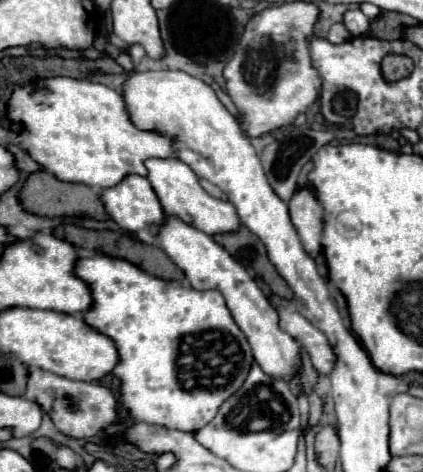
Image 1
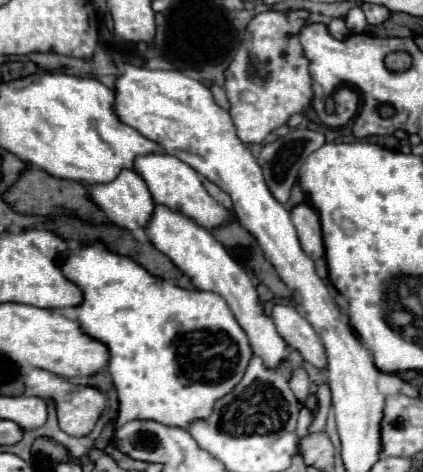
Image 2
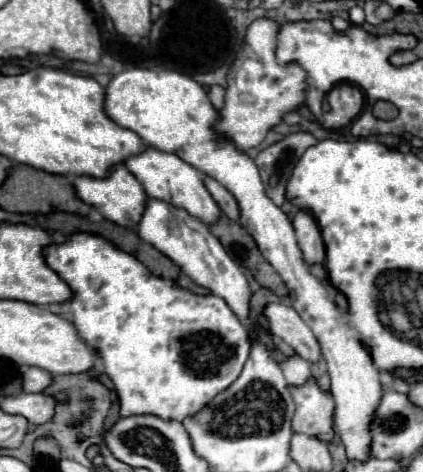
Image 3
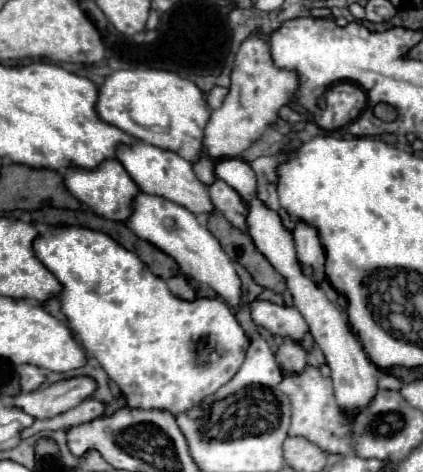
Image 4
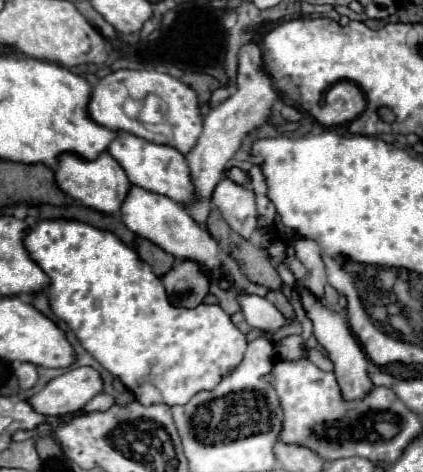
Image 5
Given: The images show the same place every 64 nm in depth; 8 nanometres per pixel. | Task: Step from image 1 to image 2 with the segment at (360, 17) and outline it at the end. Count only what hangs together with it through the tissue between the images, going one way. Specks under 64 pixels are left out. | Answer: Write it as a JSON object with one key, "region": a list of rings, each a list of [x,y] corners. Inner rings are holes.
{"region":[[[358,6],[348,12],[348,16],[346,16],[346,26],[348,26],[350,32],[364,32],[364,28],[366,28],[366,18],[364,18],[364,12],[362,12]]]}

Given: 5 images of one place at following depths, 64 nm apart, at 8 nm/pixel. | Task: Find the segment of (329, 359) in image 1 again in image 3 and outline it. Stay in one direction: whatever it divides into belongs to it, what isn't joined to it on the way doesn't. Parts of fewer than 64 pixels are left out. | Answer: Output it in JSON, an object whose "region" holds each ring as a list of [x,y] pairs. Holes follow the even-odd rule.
{"region":[[[266,304],[262,316],[268,320],[270,332],[290,344],[302,358],[310,362],[318,362],[322,352],[312,334],[312,330],[304,324],[300,314],[292,306],[284,304]]]}

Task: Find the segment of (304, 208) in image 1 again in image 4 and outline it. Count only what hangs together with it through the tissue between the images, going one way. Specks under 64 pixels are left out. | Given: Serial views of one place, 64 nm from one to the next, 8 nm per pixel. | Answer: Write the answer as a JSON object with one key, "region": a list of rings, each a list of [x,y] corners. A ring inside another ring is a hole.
{"region":[[[296,224],[294,228],[294,246],[296,256],[302,264],[312,266],[316,284],[324,282],[324,246],[314,228],[306,224]]]}

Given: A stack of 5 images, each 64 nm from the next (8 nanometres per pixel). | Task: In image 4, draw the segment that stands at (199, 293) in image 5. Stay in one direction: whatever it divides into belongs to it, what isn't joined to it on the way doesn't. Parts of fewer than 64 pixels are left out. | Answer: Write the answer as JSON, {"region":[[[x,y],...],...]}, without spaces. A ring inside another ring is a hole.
{"region":[[[172,276],[166,280],[166,284],[168,284],[170,292],[180,300],[196,300],[198,298],[196,288],[192,286],[190,278],[186,278],[186,276]]]}

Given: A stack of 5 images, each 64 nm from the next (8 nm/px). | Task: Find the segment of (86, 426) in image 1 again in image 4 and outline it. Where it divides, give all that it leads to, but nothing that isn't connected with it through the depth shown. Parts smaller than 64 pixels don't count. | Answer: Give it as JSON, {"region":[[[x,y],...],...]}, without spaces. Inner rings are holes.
{"region":[[[22,364],[22,366],[16,366],[16,372],[20,376],[22,392],[32,392],[32,390],[40,388],[40,384],[44,382],[44,372],[38,366]]]}

